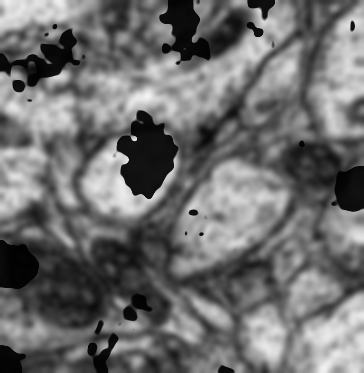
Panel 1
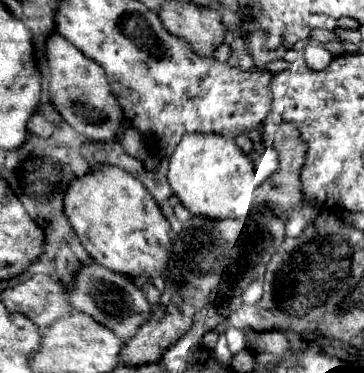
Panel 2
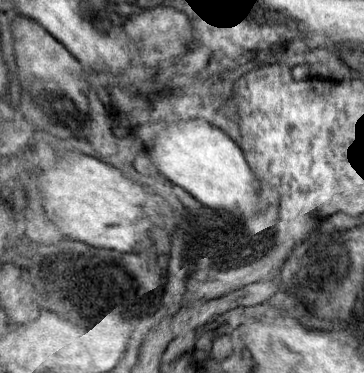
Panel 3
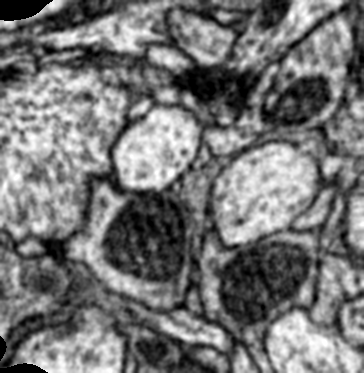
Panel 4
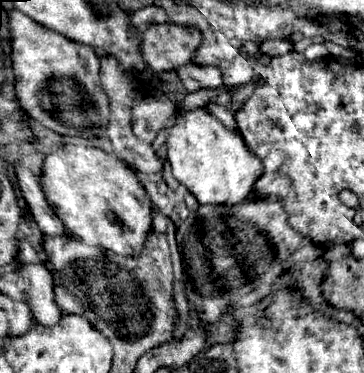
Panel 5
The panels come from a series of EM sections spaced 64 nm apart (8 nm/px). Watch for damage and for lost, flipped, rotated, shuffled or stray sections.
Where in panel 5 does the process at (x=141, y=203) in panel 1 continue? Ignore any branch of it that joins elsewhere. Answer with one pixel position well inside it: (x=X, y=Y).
(x=200, y=154)

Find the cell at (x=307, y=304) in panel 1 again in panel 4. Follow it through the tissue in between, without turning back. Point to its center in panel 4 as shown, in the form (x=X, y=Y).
(x=337, y=278)

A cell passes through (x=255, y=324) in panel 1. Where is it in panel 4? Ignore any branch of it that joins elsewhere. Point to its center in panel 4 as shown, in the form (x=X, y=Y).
(x=312, y=361)

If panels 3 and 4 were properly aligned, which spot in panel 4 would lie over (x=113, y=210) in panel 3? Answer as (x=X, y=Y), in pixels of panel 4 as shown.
(x=233, y=206)

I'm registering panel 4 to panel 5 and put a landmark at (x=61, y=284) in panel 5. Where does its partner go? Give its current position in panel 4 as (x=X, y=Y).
(x=314, y=275)

